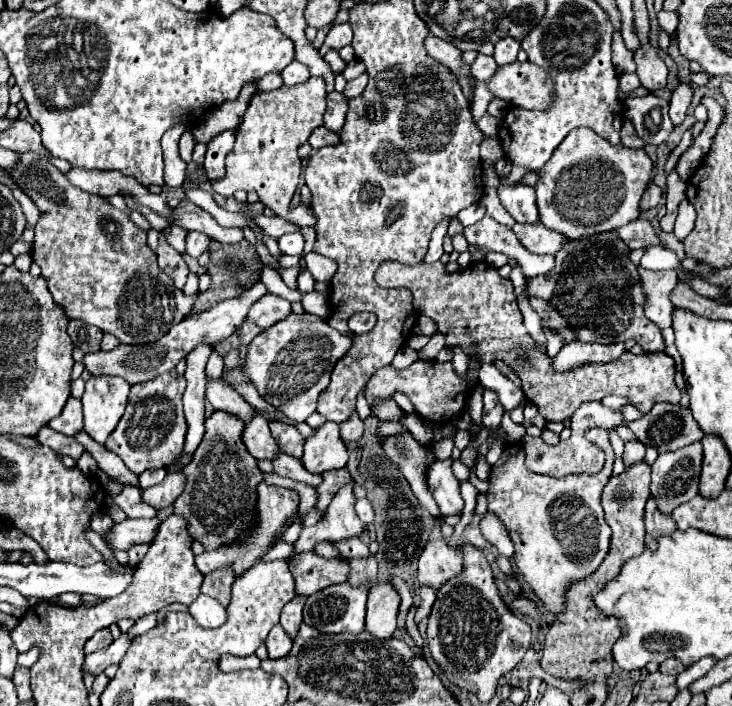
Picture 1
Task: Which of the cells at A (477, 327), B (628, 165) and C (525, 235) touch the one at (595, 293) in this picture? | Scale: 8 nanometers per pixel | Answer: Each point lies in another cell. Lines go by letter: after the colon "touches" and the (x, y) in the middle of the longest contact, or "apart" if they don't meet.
A: touches (654, 351)
B: touches (591, 235)
C: touches (560, 247)

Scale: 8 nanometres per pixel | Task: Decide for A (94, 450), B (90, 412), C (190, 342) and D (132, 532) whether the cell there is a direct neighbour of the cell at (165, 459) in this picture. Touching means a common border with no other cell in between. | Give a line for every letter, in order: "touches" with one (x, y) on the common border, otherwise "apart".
A: touches (121, 459)
B: touches (120, 417)
C: touches (153, 378)
D: apart

